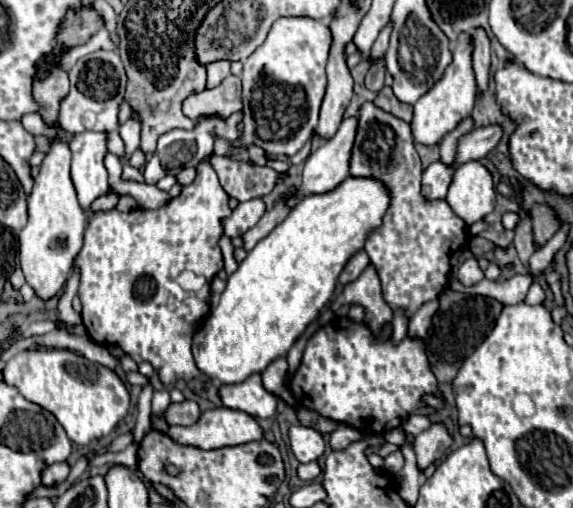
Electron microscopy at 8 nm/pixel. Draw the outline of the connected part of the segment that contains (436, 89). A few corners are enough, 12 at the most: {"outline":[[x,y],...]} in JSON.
{"outline":[[470,36],[444,76],[414,104],[414,142],[438,144],[476,100]]}

